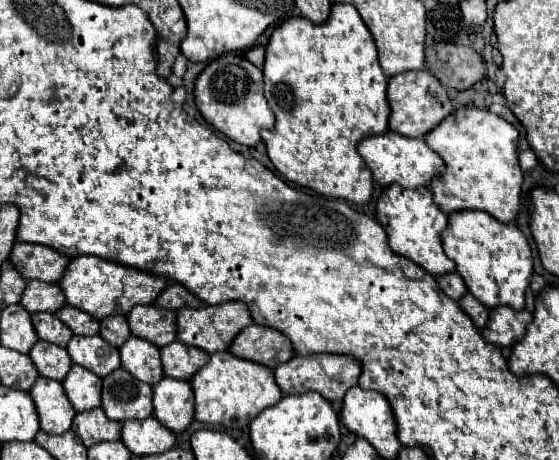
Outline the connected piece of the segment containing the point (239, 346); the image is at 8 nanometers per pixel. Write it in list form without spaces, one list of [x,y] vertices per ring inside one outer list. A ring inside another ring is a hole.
[[[258,324],[244,328],[232,340],[228,352],[250,362],[260,362],[268,368],[276,368],[294,356],[292,344],[282,332]]]

